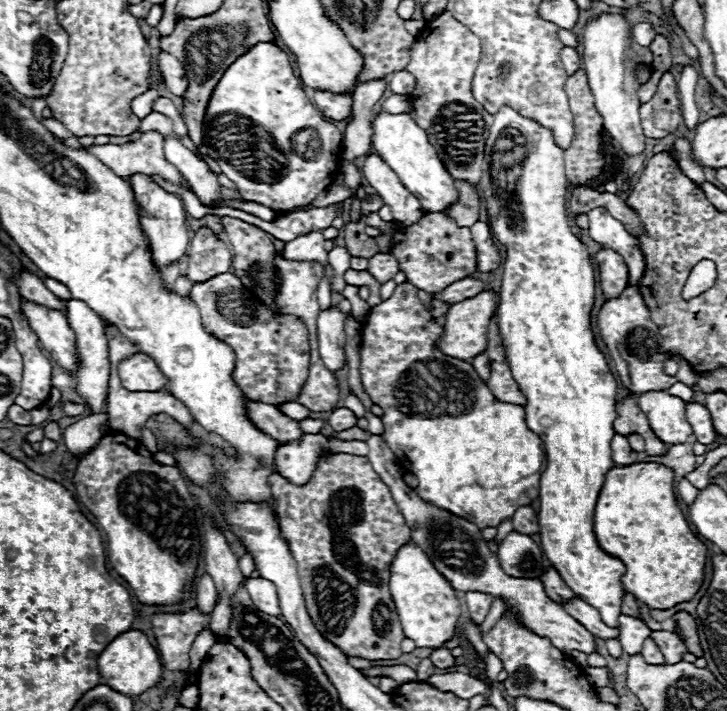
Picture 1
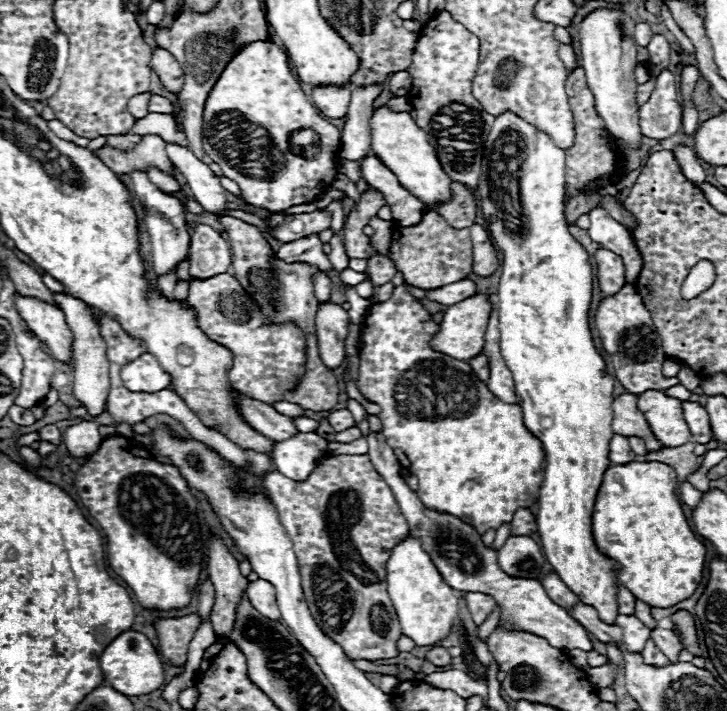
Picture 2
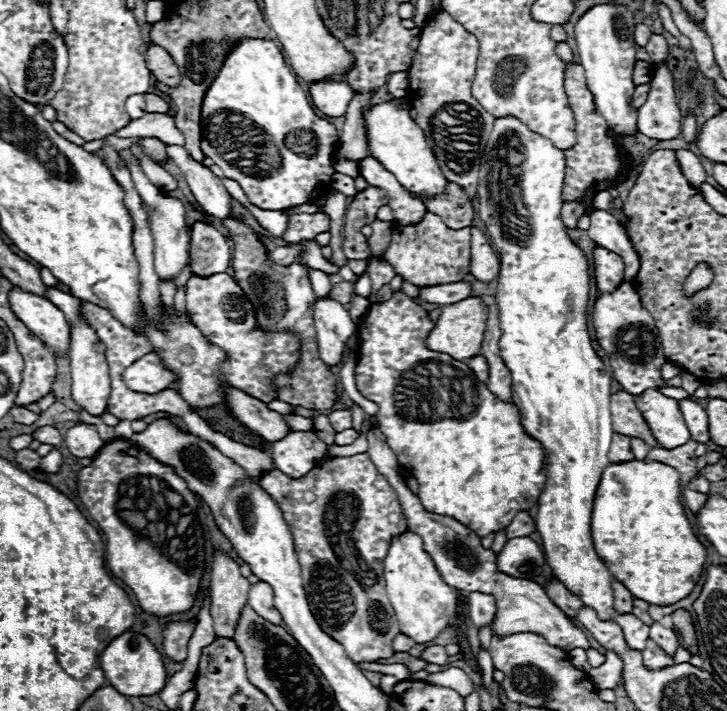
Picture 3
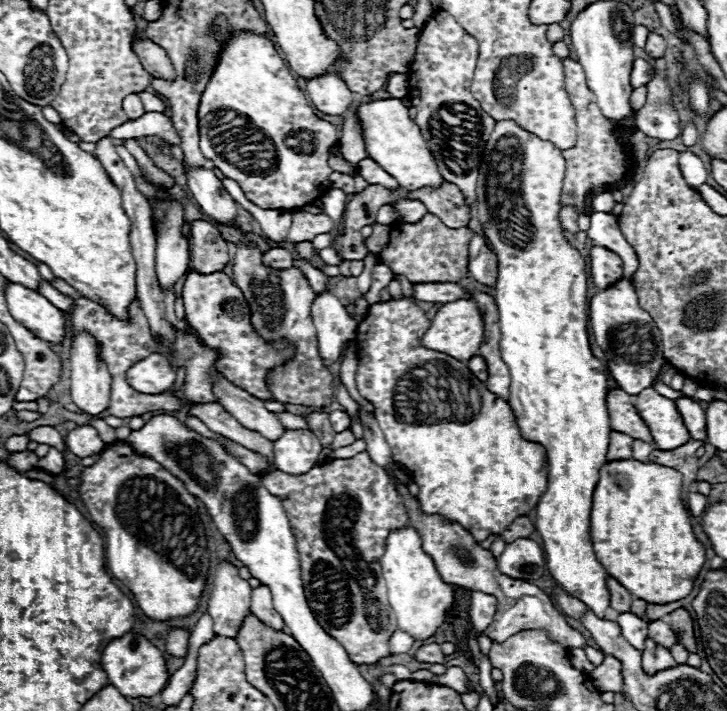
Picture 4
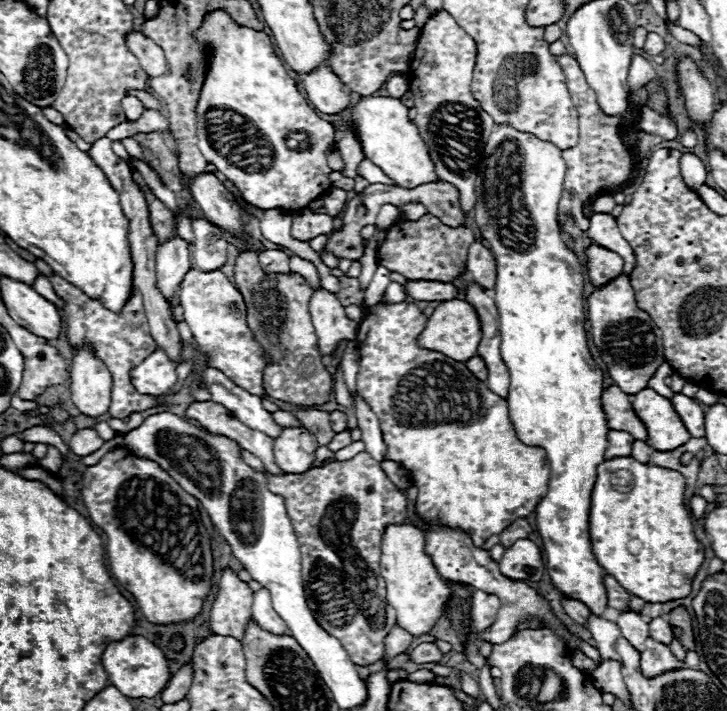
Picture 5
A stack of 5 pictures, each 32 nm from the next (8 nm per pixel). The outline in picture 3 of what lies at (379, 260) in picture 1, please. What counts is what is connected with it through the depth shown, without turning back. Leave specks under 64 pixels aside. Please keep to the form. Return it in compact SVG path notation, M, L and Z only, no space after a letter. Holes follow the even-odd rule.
M378 256L372 260L368 270L370 270L370 278L372 278L372 292L370 292L368 300L370 300L370 304L374 304L378 290L384 284L390 284L390 280L396 276L396 272L394 272L394 268L384 258L378 258Z

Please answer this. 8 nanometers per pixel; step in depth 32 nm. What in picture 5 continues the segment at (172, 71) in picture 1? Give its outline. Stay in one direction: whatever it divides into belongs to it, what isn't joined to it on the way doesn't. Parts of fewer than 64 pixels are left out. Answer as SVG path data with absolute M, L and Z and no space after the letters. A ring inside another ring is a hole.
M136 30L128 32L126 46L140 60L140 66L144 68L144 72L148 72L148 76L160 76L166 72L166 58L164 58L162 48L156 46L144 34Z

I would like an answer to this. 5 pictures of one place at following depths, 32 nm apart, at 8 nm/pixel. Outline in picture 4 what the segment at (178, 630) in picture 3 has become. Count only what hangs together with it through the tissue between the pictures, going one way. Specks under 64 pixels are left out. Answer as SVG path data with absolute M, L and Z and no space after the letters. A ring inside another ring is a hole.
M172 630L168 634L168 640L166 640L166 652L172 654L172 656L184 656L186 654L186 646L188 646L188 632L186 630Z

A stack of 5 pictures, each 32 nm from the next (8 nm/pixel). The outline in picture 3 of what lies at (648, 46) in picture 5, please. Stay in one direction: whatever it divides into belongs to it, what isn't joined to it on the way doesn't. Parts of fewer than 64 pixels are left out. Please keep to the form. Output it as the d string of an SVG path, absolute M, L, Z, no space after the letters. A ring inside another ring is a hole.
M652 34L650 40L648 40L648 44L646 44L646 52L650 54L650 60L652 60L652 62L662 62L662 60L666 60L666 56L668 56L668 44L666 44L664 36Z

